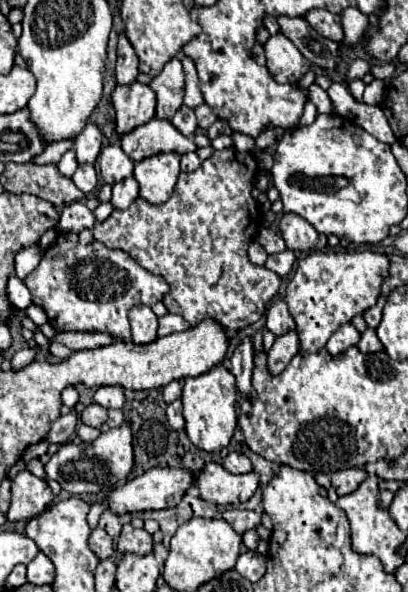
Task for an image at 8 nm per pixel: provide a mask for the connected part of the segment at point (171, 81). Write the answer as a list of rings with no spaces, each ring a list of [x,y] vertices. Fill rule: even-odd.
[[[176,57],[170,59],[164,65],[162,73],[152,79],[150,87],[158,97],[156,117],[170,119],[182,105],[182,97],[184,97],[184,69],[180,59]]]

